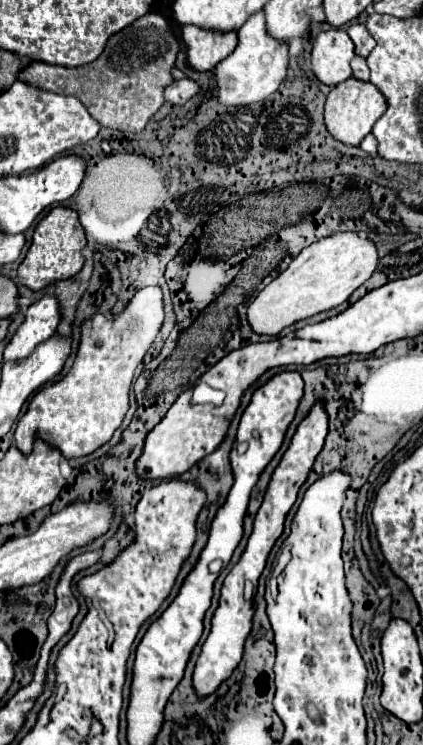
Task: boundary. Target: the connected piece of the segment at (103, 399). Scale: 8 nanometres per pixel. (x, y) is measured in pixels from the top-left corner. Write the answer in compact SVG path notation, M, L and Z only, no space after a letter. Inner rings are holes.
M144 287L142 291L138 291L134 295L134 299L130 301L130 305L126 305L126 309L120 315L116 315L116 319L106 319L102 313L96 313L90 321L86 321L82 325L82 339L80 339L80 347L78 347L78 357L72 365L72 369L68 371L68 375L62 381L40 389L32 397L28 411L18 421L18 427L14 433L16 447L28 455L34 447L34 439L40 437L42 441L46 441L54 449L58 449L62 453L62 457L76 459L76 457L90 455L98 447L108 443L112 439L114 431L124 421L124 415L130 407L128 399L130 399L130 383L132 383L134 371L136 371L138 363L142 361L144 353L150 349L152 341L158 337L162 321L164 321L164 305L162 305L160 287Z

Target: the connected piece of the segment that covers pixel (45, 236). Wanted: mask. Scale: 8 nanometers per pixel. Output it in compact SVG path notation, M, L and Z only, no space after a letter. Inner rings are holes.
M54 207L38 225L34 231L34 241L24 257L24 261L18 267L18 279L32 291L44 289L50 283L70 279L74 277L82 265L84 265L84 255L82 249L86 247L86 235L82 225L78 223L78 215L72 209L64 207Z

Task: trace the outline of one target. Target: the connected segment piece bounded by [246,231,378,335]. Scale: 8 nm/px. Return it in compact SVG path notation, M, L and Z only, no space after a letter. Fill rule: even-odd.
M344 231L330 235L302 249L300 255L282 271L270 285L266 285L258 297L248 305L246 319L250 329L258 335L278 335L282 329L296 321L308 319L316 313L342 305L354 289L358 289L378 265L376 245L356 233Z

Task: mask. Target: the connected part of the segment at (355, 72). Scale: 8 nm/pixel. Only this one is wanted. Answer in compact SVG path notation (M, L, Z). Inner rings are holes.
M354 57L354 59L352 59L352 63L350 63L350 67L352 67L352 77L354 77L354 79L368 81L370 71L368 71L366 59L362 59L362 57Z

